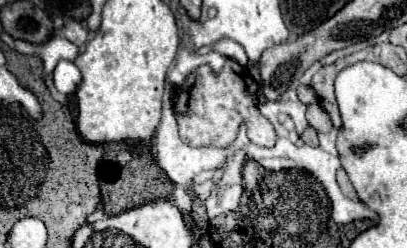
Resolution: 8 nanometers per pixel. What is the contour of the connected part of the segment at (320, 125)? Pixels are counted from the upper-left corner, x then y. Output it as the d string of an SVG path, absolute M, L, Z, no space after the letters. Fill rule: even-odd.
M320 104L308 106L308 110L306 110L306 120L308 120L308 124L310 124L316 132L330 132L330 130L332 130L330 116L320 108Z

